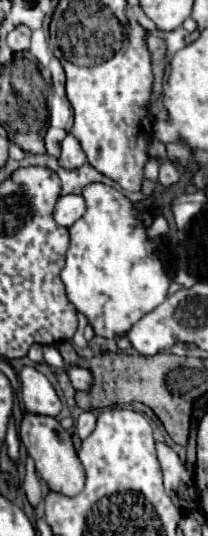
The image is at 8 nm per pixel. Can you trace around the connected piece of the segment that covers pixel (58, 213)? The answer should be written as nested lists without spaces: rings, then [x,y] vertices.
[[[66,195],[58,199],[52,217],[58,225],[72,227],[84,215],[84,211],[86,211],[86,205],[80,195]]]

